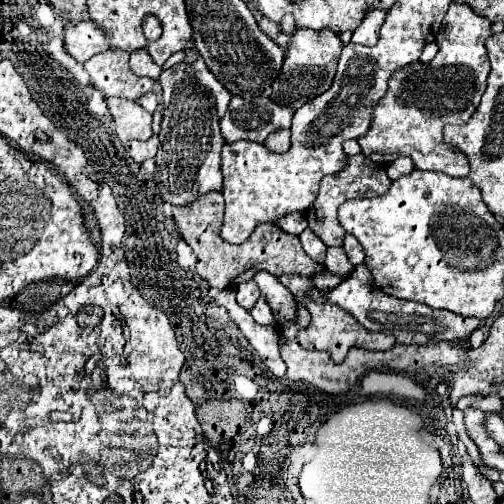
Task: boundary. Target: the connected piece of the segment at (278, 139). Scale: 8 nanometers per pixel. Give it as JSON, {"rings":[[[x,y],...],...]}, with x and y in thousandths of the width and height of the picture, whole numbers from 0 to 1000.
{"rings":[[[554,258],[554,262],[542,262],[530,270],[530,278],[522,282],[530,298],[538,302],[569,302],[573,298],[573,258]]]}

